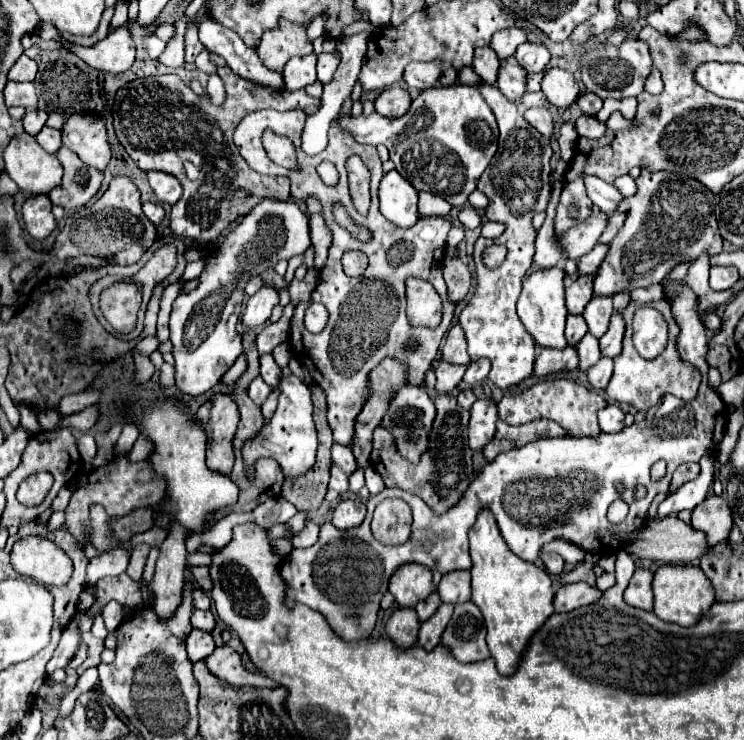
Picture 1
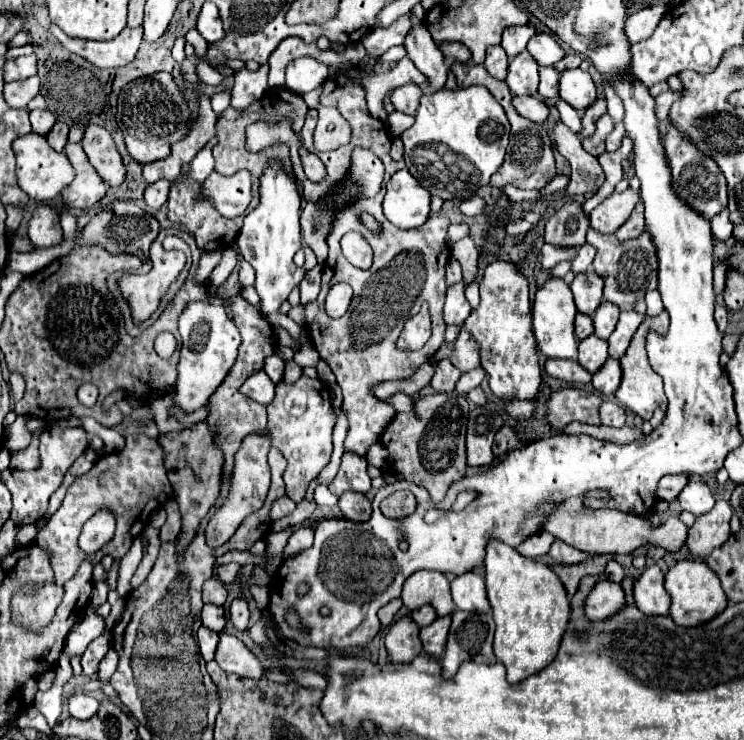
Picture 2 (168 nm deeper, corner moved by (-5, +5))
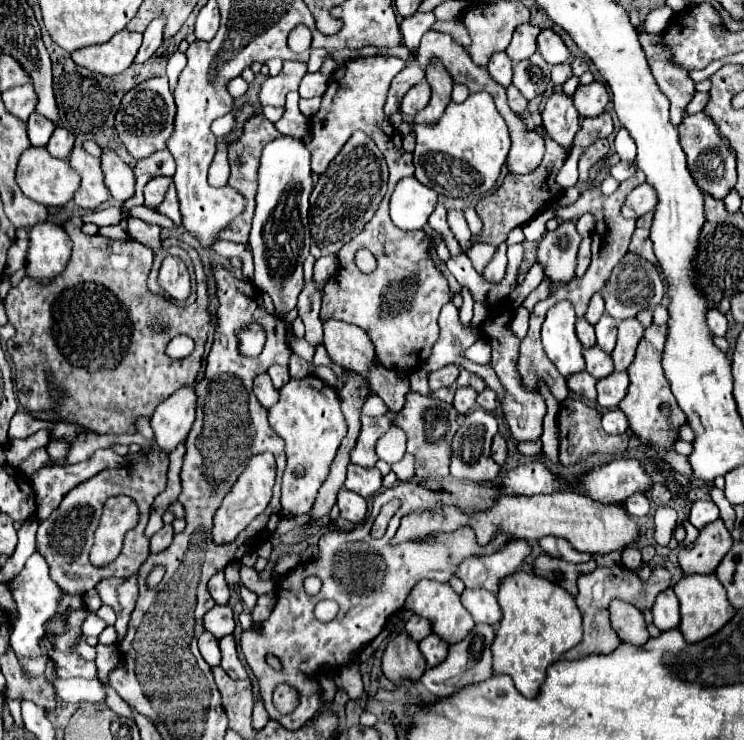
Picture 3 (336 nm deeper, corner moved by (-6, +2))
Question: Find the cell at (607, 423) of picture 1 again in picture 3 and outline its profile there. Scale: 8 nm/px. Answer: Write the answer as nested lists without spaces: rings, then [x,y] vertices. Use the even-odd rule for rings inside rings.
[[[610,409],[604,413],[602,417],[602,427],[606,433],[624,433],[628,429],[628,421],[626,421],[626,415],[620,411],[620,409]]]

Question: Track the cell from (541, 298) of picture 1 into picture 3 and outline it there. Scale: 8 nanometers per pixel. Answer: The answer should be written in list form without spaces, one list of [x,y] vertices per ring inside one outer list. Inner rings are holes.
[[[558,301],[558,305],[548,309],[542,325],[542,345],[546,357],[564,377],[584,371],[582,345],[574,333],[574,321],[574,307],[570,307],[568,301]]]

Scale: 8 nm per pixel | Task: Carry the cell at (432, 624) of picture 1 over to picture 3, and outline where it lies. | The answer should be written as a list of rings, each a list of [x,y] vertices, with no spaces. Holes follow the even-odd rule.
[[[430,633],[426,639],[422,639],[420,643],[420,651],[428,663],[428,667],[434,667],[438,663],[442,663],[446,659],[448,653],[448,645],[446,641],[442,641],[442,637],[438,637],[436,633]]]

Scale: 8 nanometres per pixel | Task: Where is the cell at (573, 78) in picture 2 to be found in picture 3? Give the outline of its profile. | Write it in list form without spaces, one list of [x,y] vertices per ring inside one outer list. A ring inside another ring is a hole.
[[[592,81],[590,85],[578,85],[574,93],[574,107],[582,117],[596,117],[608,105],[608,89],[604,83]]]

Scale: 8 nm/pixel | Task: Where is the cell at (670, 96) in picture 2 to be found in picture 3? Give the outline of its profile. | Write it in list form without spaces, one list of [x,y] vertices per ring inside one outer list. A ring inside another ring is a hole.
[[[696,93],[696,95],[692,97],[692,101],[686,105],[686,111],[684,111],[684,113],[688,115],[688,113],[702,111],[702,109],[704,109],[704,105],[706,105],[706,101],[708,101],[708,99],[706,99],[706,93]]]

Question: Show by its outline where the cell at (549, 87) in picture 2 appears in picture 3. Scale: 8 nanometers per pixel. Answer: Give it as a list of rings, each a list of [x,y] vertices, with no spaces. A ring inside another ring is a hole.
[[[560,63],[560,65],[552,67],[552,83],[554,85],[564,85],[570,77],[572,77],[570,63]]]

